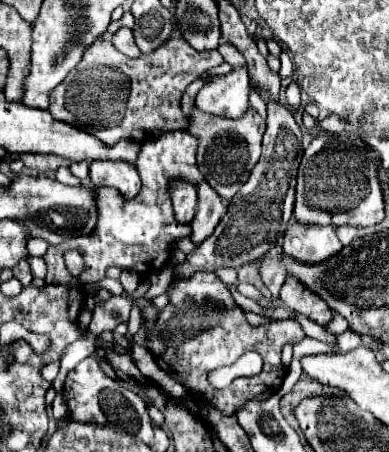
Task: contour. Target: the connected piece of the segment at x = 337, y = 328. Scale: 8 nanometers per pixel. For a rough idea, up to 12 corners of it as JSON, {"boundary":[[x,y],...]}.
{"boundary":[[334,313],[334,319],[324,327],[338,335],[348,329],[348,321]]}

